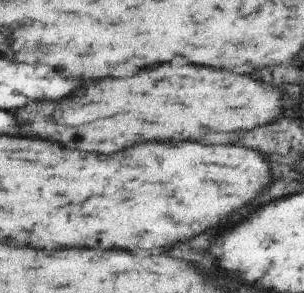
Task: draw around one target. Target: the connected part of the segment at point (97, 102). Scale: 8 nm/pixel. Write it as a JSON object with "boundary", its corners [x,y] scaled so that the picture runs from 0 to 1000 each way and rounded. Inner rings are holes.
{"boundary":[[[579,198],[553,218],[533,218],[520,232],[500,232],[487,246],[461,246],[434,266],[342,266],[342,273],[309,273],[283,280],[250,321],[204,334],[197,348],[138,348],[138,355],[99,355],[66,375],[53,375],[53,403],[79,416],[66,437],[66,457],[105,464],[118,457],[125,471],[178,478],[217,505],[257,505],[283,519],[336,519],[336,526],[375,526],[388,512],[408,512],[434,491],[467,491],[467,485],[586,485],[586,478],[632,478],[678,464],[691,451],[717,457],[750,457],[750,451],[796,451],[796,444],[829,444],[829,430],[862,430],[862,423],[895,423],[921,403],[928,389],[928,321],[914,300],[829,273],[816,259],[783,259],[763,246],[737,239],[691,239],[678,225],[632,225],[605,212],[579,212]],[[849,294],[868,328],[849,321]]]}

